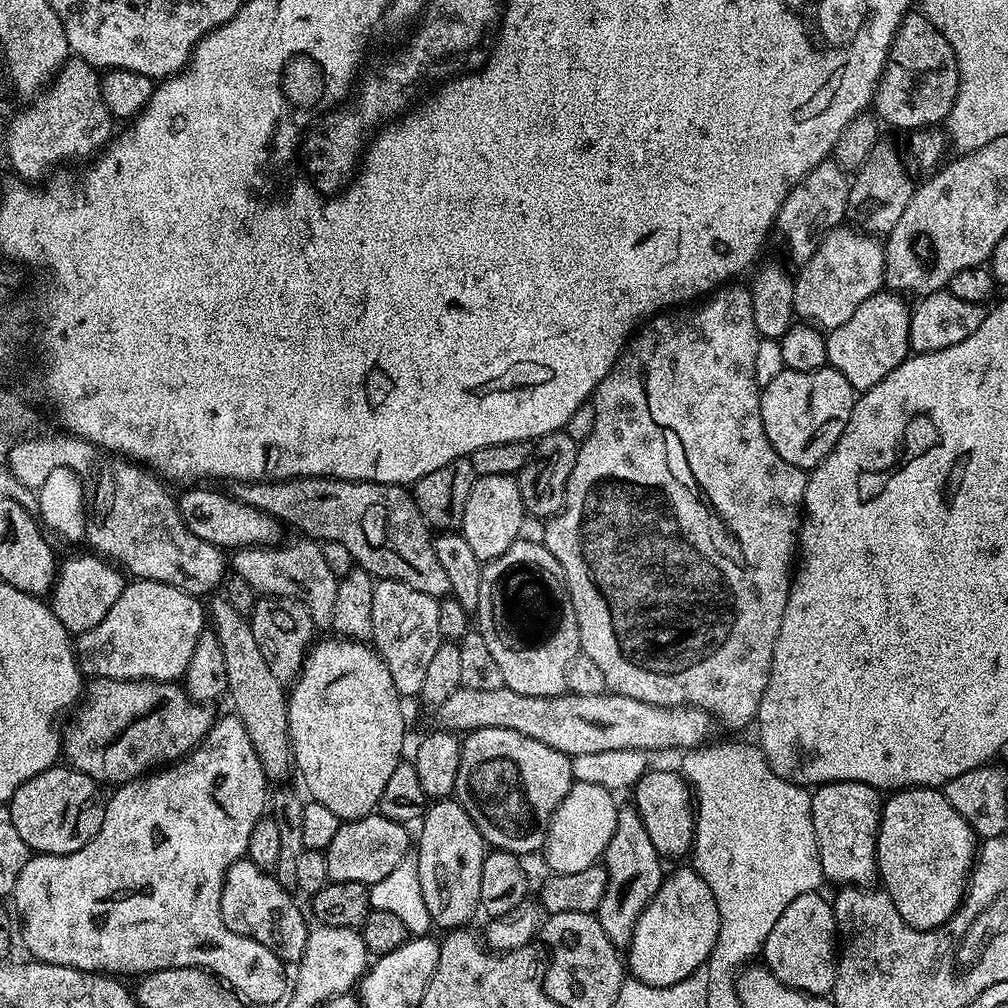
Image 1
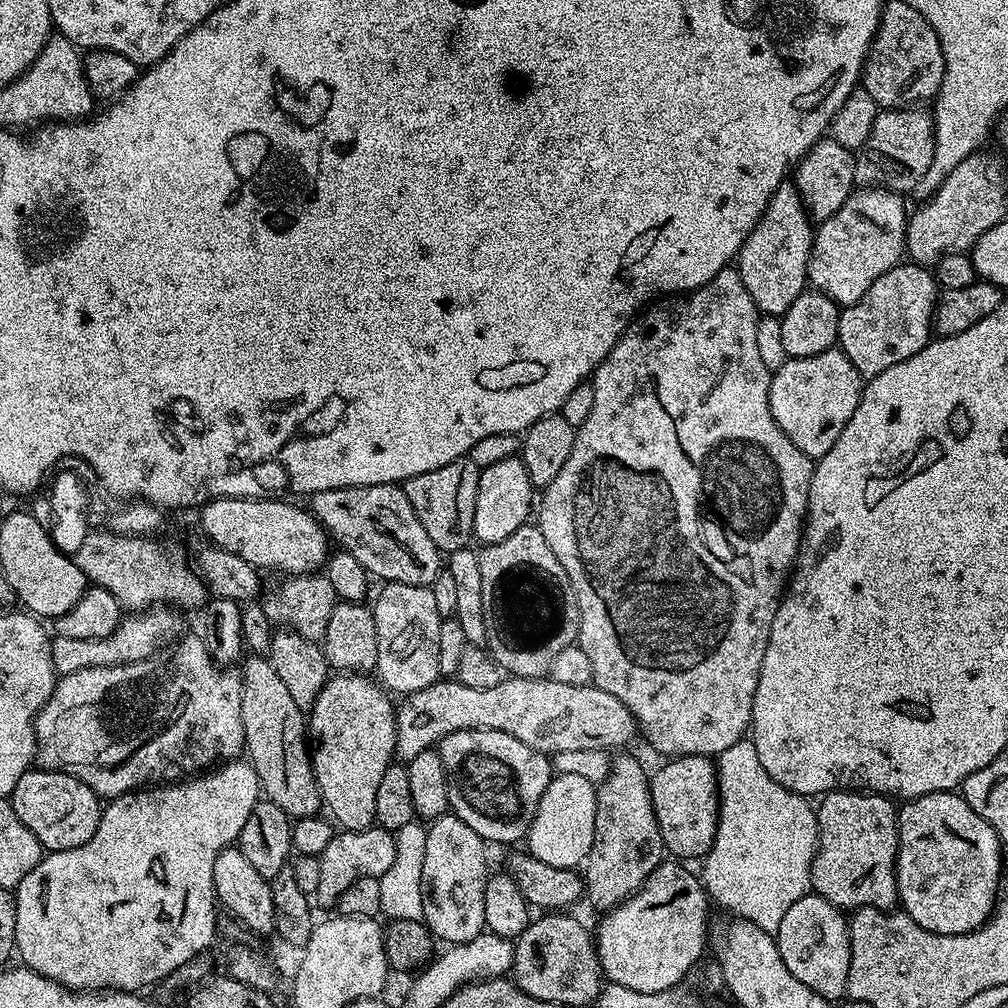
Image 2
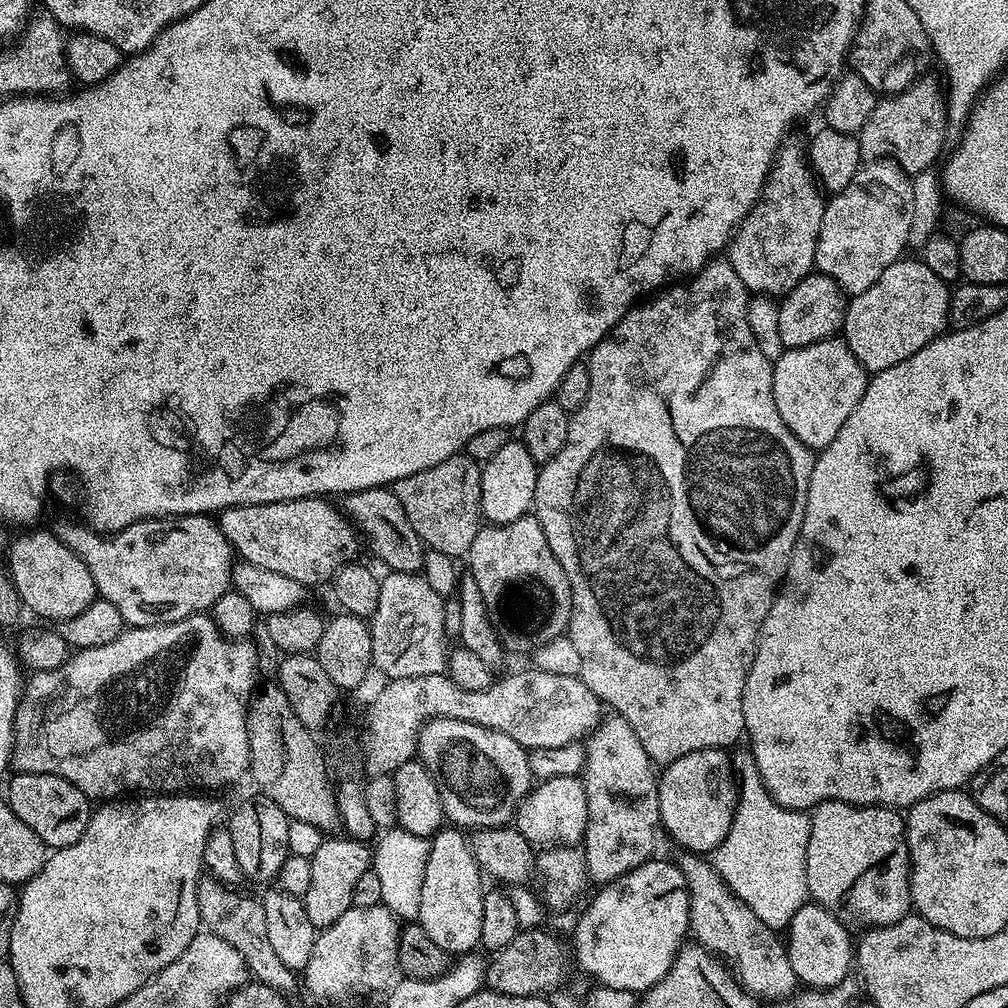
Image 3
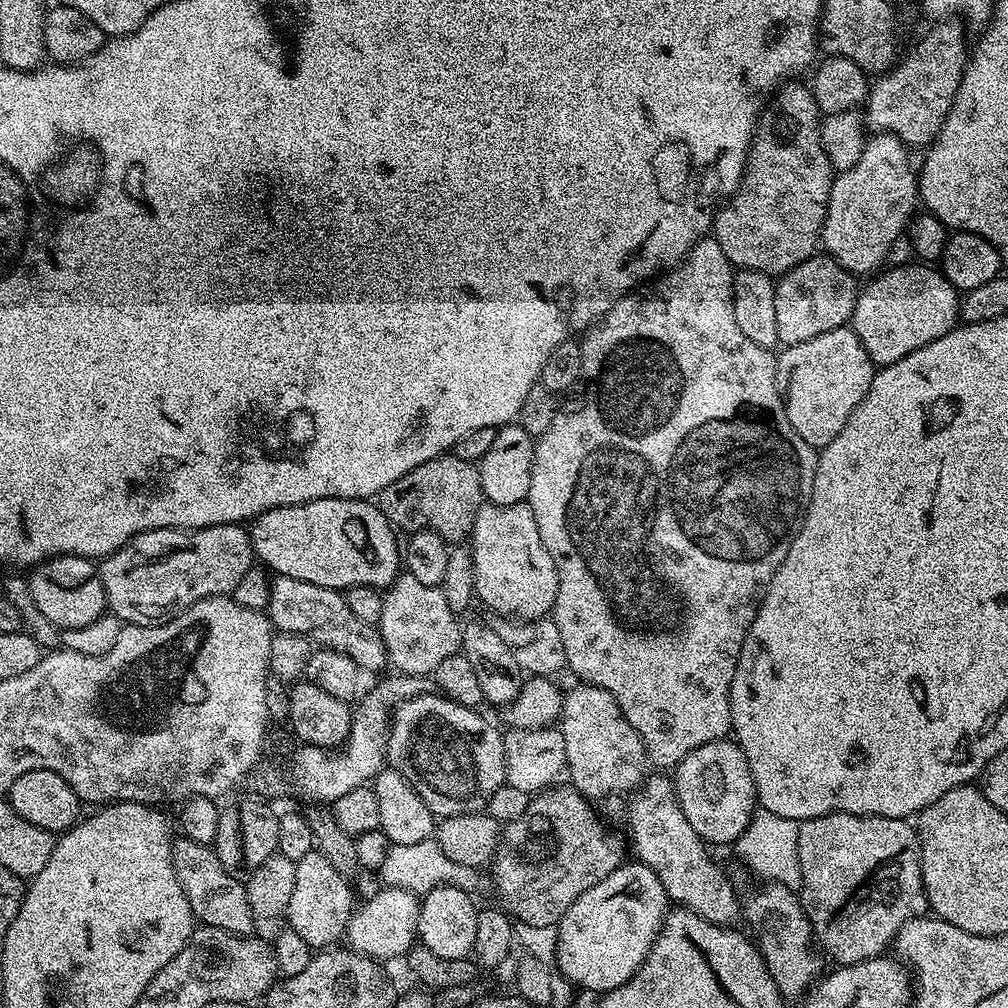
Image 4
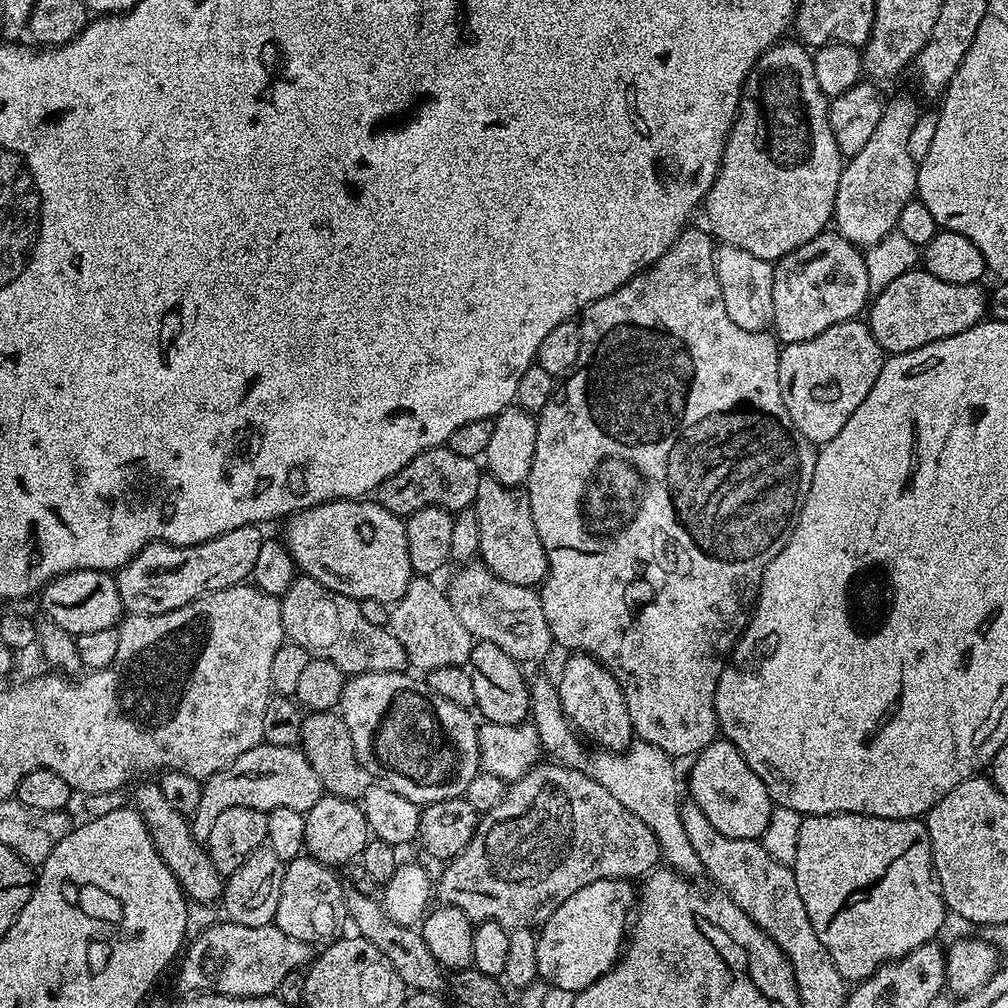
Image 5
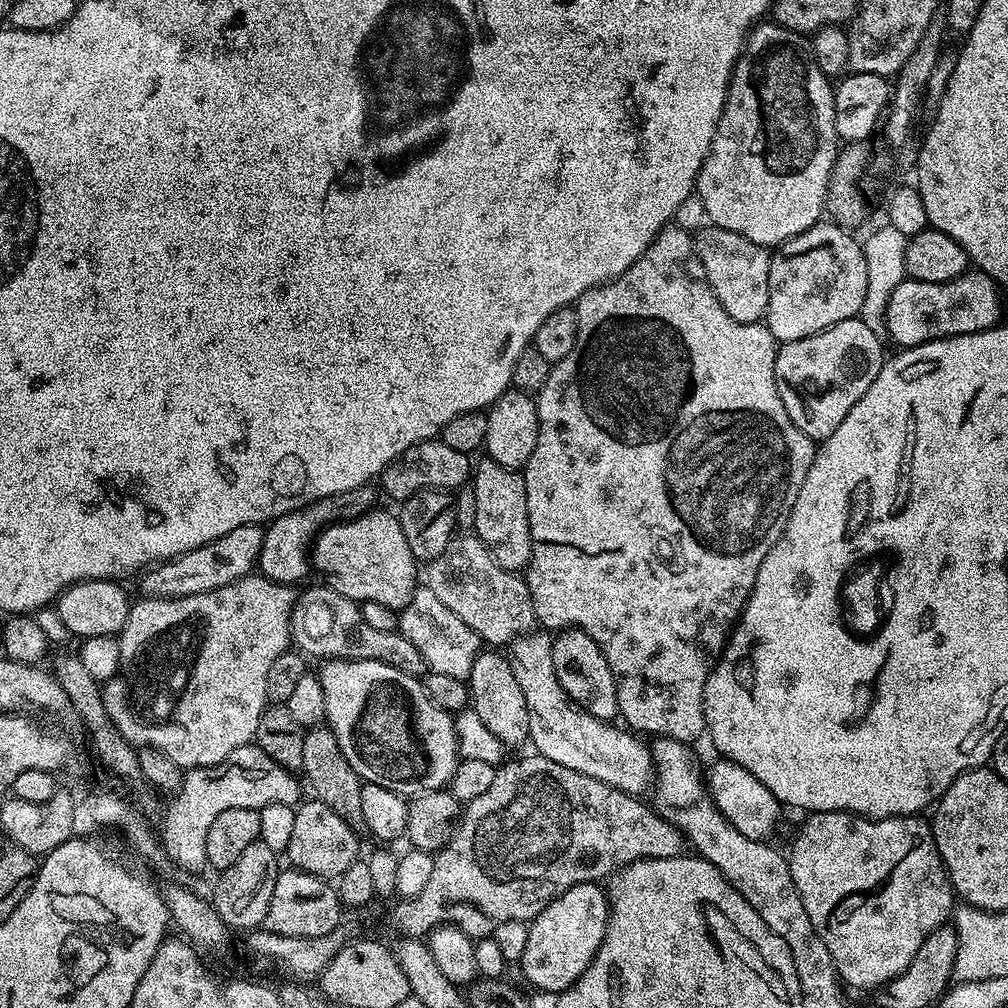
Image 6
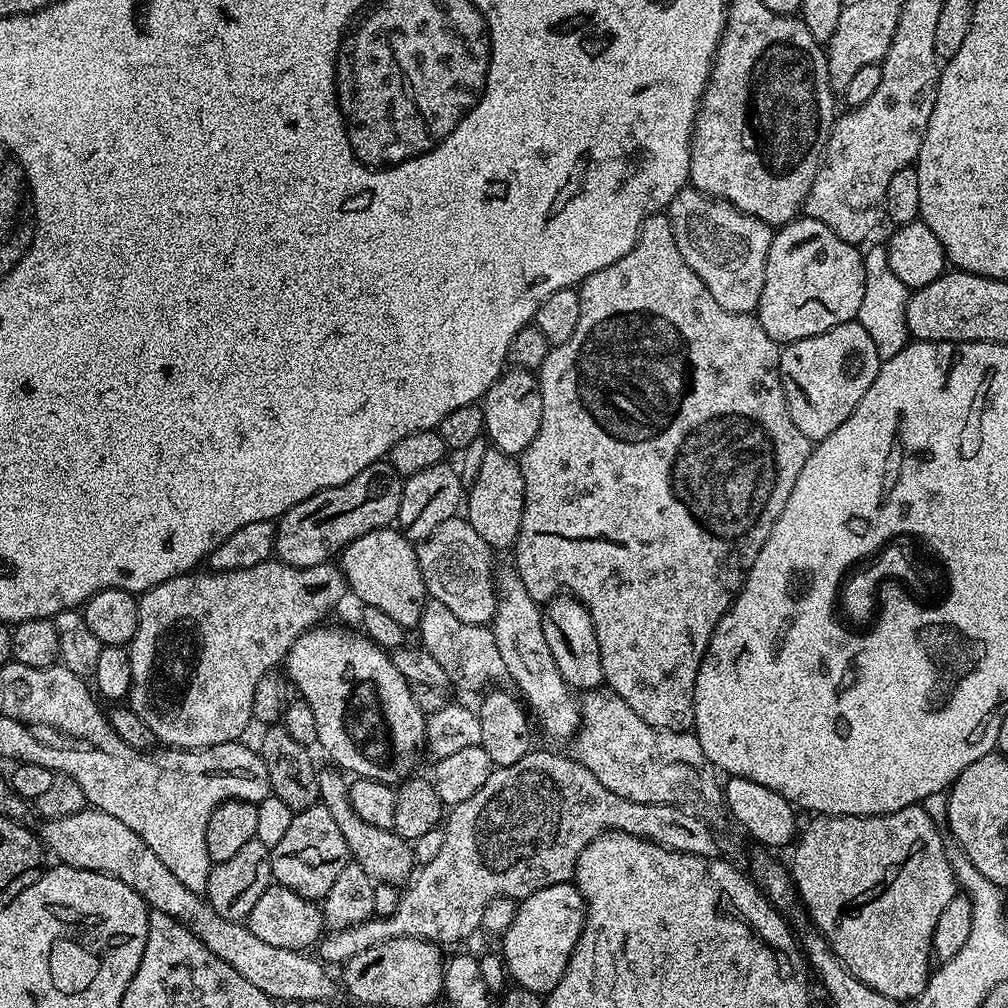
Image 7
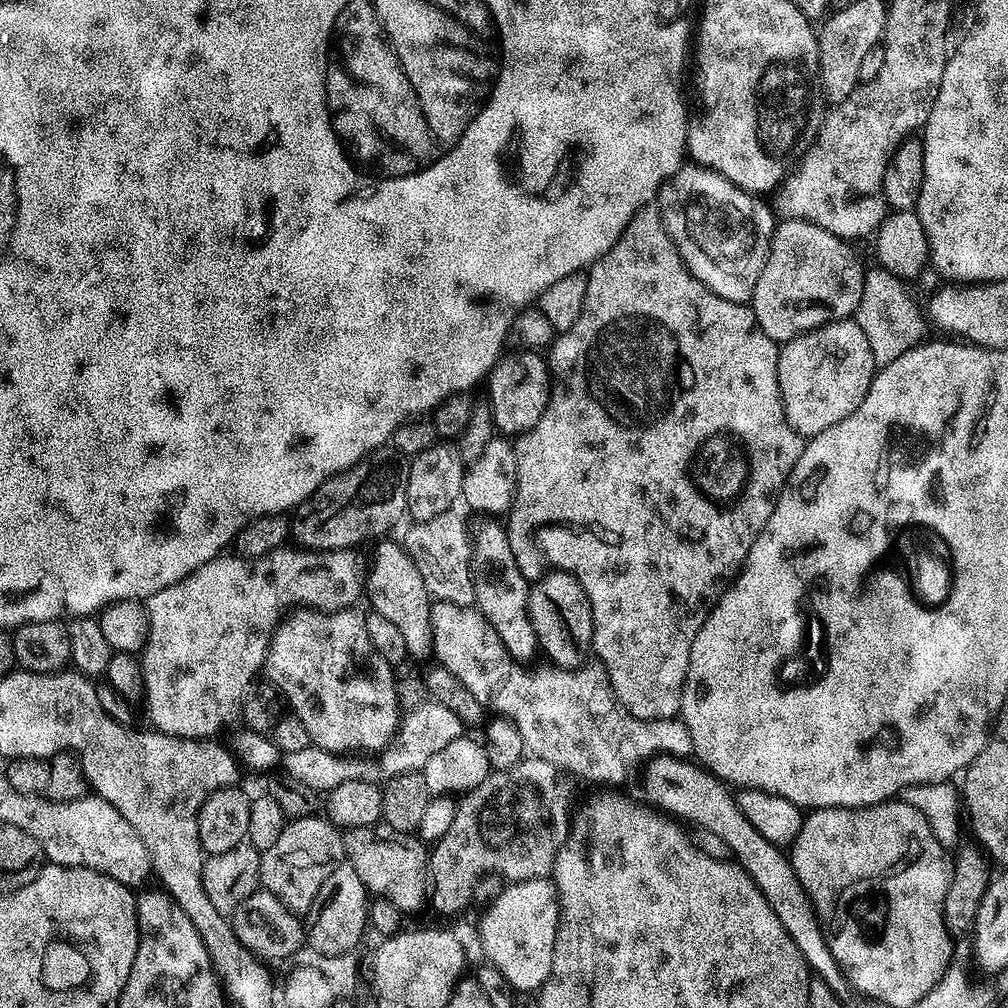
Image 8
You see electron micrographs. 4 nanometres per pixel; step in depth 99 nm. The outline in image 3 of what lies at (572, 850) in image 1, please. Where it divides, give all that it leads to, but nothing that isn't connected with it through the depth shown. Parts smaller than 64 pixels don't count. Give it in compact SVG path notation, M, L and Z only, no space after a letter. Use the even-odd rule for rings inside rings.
M575 776L539 781L517 804L514 815L514 827L533 846L544 843L547 845L551 842L562 846L575 845L583 841L587 821L588 807L586 806L584 785Z

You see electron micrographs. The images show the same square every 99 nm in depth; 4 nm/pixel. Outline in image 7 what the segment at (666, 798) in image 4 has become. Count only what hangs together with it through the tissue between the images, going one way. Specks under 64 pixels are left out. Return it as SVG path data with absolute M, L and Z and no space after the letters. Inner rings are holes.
M497 567L494 579L498 599L490 627L494 642L498 642L498 654L502 654L502 662L508 671L507 679L516 683L515 691L527 704L539 731L541 728L546 735L567 741L579 729L580 705L573 689L562 678L554 662L554 654L550 654L550 646L546 646L546 634L542 634L541 605L530 598L530 594L526 594L526 586L522 586L522 578L515 567Z

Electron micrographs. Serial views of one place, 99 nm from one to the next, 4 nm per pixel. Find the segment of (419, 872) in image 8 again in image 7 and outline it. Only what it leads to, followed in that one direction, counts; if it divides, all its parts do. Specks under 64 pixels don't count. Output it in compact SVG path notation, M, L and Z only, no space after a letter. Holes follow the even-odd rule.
M321 767L316 774L320 791L319 803L323 804L326 810L330 810L334 822L338 822L338 830L342 830L342 838L346 838L349 857L355 864L362 866L362 870L366 870L366 874L373 882L397 886L407 885L414 876L414 868L412 872L412 864L414 865L413 845L409 841L403 840L391 828L379 828L362 822L362 818L358 818L358 814L354 814L354 810L350 806L349 781L335 767L327 767Z

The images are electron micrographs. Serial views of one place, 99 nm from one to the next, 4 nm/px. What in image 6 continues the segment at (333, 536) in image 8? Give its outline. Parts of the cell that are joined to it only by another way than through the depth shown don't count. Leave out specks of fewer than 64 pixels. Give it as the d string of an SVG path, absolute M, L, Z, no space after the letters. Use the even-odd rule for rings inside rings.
M367 483L354 490L346 490L342 494L315 500L313 504L282 514L277 520L271 521L267 525L262 542L262 554L258 565L259 575L279 584L299 585L299 580L307 574L308 568L310 572L310 553L313 551L316 537L330 524L365 516L377 507L377 489L372 487L371 483Z

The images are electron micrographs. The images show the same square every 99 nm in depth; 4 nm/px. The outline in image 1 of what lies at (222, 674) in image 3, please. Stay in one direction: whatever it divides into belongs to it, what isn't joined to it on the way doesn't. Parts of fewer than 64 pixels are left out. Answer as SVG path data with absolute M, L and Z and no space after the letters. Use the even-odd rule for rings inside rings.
M97 679L93 684L96 685L93 688L91 685L87 689L79 705L81 708L76 716L76 725L68 733L66 731L63 733L62 752L66 760L68 756L67 763L71 767L105 785L126 784L129 780L138 780L153 770L183 760L193 748L200 747L204 735L212 728L213 709L189 698L179 683L158 680Z

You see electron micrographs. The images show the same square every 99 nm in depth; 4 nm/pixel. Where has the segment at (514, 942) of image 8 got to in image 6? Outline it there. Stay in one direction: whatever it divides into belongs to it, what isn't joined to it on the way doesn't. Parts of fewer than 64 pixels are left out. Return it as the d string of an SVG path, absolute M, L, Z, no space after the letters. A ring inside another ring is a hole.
M599 883L575 884L552 900L527 925L528 937L520 952L520 968L536 988L559 994L584 973L608 929L610 901Z

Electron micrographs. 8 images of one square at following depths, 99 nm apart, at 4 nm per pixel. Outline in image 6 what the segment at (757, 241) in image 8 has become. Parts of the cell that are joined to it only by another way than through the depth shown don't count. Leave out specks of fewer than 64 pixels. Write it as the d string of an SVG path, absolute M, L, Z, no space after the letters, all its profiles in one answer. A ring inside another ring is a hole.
M707 227L694 236L705 279L732 318L747 324L759 323L768 311L769 249L765 245L750 242L750 238L742 238L742 234L734 234L734 230Z

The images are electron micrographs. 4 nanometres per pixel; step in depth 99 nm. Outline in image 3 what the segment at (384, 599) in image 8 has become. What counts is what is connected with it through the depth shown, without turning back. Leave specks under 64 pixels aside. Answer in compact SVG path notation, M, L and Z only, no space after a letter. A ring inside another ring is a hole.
M305 496L302 500L247 504L219 513L218 523L243 563L286 574L294 582L311 586L331 581L338 569L357 559L360 544L362 548L355 523L337 505L336 509L328 503L332 502Z

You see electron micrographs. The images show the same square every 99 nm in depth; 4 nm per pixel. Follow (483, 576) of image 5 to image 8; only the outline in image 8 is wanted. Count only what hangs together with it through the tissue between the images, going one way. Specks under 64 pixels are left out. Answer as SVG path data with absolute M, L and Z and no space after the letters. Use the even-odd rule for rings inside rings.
M453 506L438 514L438 518L413 523L413 528L402 537L402 543L414 566L418 566L418 574L422 574L422 582L426 582L429 596L472 606L475 605L476 595L472 581L472 543L467 514L463 507Z

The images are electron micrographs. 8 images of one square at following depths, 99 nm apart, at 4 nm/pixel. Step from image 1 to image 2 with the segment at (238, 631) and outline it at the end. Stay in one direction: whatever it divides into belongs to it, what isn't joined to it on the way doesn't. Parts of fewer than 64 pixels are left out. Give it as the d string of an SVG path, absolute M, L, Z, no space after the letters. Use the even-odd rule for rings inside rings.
M245 655L238 671L242 682L242 730L246 760L256 772L261 793L290 818L317 815L322 801L312 769L310 744L306 739L305 713L298 702L290 698L290 690L286 690L282 678L278 678L278 670L274 670L271 659Z

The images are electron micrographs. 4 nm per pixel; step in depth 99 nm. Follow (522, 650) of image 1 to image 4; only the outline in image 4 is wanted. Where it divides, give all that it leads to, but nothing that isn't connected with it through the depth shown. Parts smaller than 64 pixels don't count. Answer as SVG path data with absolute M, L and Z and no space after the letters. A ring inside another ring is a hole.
M483 503L478 510L478 518L474 518L470 549L473 558L475 599L484 603L500 618L513 620L542 620L551 613L554 602L558 598L558 570L554 566L554 558L550 558L550 550L542 542L542 534L538 534L538 522L534 522L534 510L528 503L514 506L498 506Z

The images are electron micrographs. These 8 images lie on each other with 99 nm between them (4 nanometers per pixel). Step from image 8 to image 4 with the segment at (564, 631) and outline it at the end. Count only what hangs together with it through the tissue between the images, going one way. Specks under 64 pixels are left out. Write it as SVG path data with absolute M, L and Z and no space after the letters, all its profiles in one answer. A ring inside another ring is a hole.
M580 682L575 686L564 692L558 721L562 742L566 742L566 772L572 775L571 787L593 802L635 793L646 779L643 742L610 693L593 684Z

